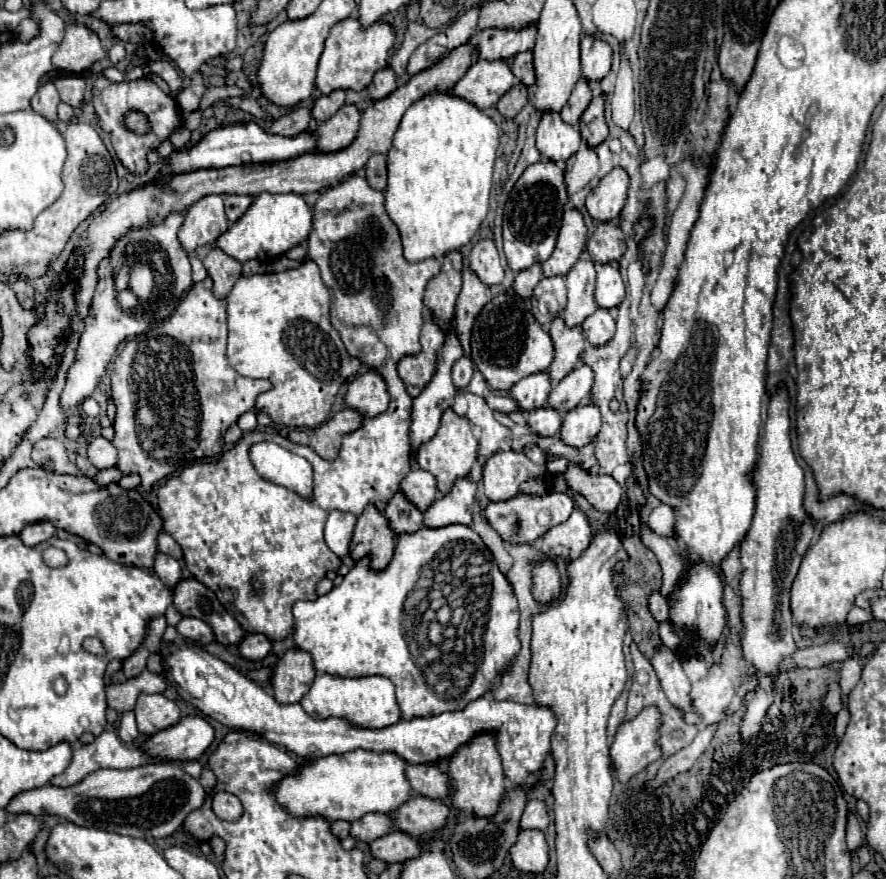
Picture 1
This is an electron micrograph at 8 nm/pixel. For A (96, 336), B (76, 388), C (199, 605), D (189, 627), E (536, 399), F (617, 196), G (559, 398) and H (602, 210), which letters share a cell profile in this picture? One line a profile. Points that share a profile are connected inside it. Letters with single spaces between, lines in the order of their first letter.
A B
C
D
E
F H
G

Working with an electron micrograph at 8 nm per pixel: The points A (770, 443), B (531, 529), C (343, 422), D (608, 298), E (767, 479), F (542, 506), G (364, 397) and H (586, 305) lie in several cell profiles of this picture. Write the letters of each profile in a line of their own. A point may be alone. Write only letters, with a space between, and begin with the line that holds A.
A E
B F
C
D
G
H

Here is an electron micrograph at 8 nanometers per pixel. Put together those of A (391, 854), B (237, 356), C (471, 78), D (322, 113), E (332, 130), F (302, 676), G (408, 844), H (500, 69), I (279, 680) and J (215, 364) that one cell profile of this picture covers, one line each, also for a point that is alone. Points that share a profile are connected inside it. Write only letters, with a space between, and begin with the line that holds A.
A G
B
C H
D
E
F I
J

